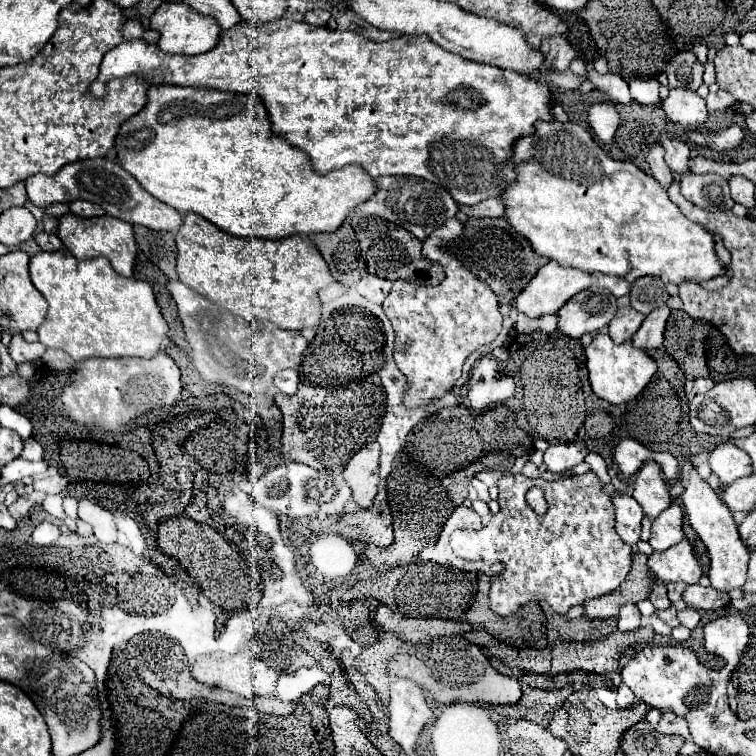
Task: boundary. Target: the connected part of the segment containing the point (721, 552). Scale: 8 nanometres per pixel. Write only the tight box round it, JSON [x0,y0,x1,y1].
[680,468,750,592]

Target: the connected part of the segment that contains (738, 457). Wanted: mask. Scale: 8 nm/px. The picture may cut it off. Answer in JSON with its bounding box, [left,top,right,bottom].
[710,444,752,486]

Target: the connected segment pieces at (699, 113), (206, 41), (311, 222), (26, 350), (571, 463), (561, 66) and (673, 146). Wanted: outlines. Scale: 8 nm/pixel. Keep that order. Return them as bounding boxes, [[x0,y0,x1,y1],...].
[[662,88,708,128],[150,2,222,54],[116,86,376,238],[8,332,46,364],[544,440,590,472],[540,34,576,72],[660,135,690,174]]

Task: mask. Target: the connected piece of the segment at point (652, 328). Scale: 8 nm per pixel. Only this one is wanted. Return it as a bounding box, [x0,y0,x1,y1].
[632,306,670,350]

